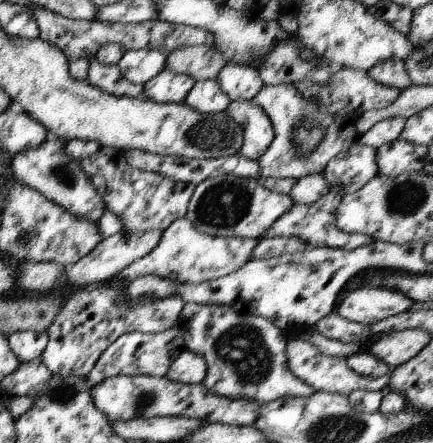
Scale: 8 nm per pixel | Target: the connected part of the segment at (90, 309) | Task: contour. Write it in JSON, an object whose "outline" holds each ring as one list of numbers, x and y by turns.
{"outline":[[108,283,74,289,53,322,47,326,47,344,39,359,52,375,85,379,103,349,123,333,137,331,153,334,177,324,184,305,179,296,167,296,159,300,143,296,135,300,125,300,123,287,108,286]]}

